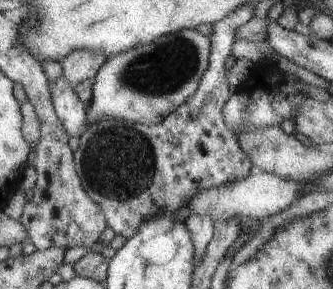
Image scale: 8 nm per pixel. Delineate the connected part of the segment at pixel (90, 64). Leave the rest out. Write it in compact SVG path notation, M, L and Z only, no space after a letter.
M75 49L59 63L63 68L63 76L75 88L85 79L95 79L99 68L105 63L105 57L97 55L95 49Z

